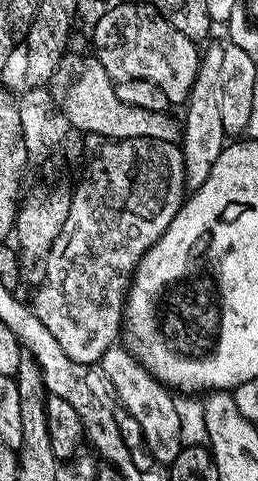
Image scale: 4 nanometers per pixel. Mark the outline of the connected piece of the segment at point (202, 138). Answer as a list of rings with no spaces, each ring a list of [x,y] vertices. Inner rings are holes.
[[[222,45],[210,46],[199,56],[198,71],[193,81],[192,91],[184,107],[186,115],[182,118],[180,129],[180,148],[185,165],[185,181],[189,192],[194,192],[203,185],[211,174],[216,159],[220,157],[226,146],[227,135],[224,123],[221,122],[220,99],[222,84],[220,83],[221,64],[224,60]]]

